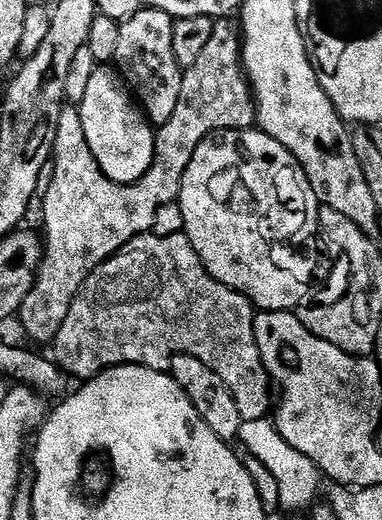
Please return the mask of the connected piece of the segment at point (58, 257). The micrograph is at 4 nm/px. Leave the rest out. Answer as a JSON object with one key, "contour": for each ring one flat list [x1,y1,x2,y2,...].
{"contour":[[231,17,215,19,206,48,199,53,198,60,193,66,184,70,182,92,178,96,178,108,174,108,174,116,170,116,168,123,155,131,156,155,150,168,132,185,119,186,100,171,98,160,94,160,94,152,90,152,90,144,86,144,86,132,82,132,79,109,65,108,60,113,51,160,54,181,50,184,50,192,46,192,46,196,42,199,44,258,36,274,36,283,30,288,18,315,33,343,55,343,58,332,66,320,66,312,70,312,70,304,75,300,84,281,130,240,134,240,139,234,149,233,154,224,154,216,158,216,158,208,173,205,179,199,182,176,198,144,202,144,204,138,226,130,250,130,257,125,256,99,252,97,252,88,248,84,248,76,244,72,242,61,242,30,235,21,234,23,232,21]]}

